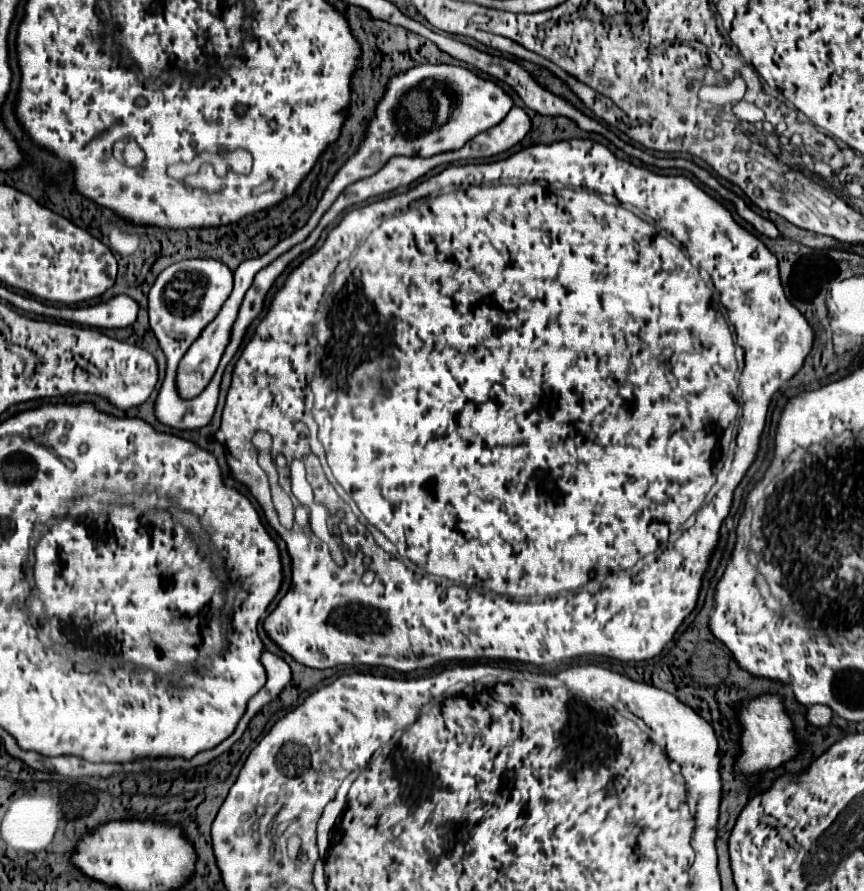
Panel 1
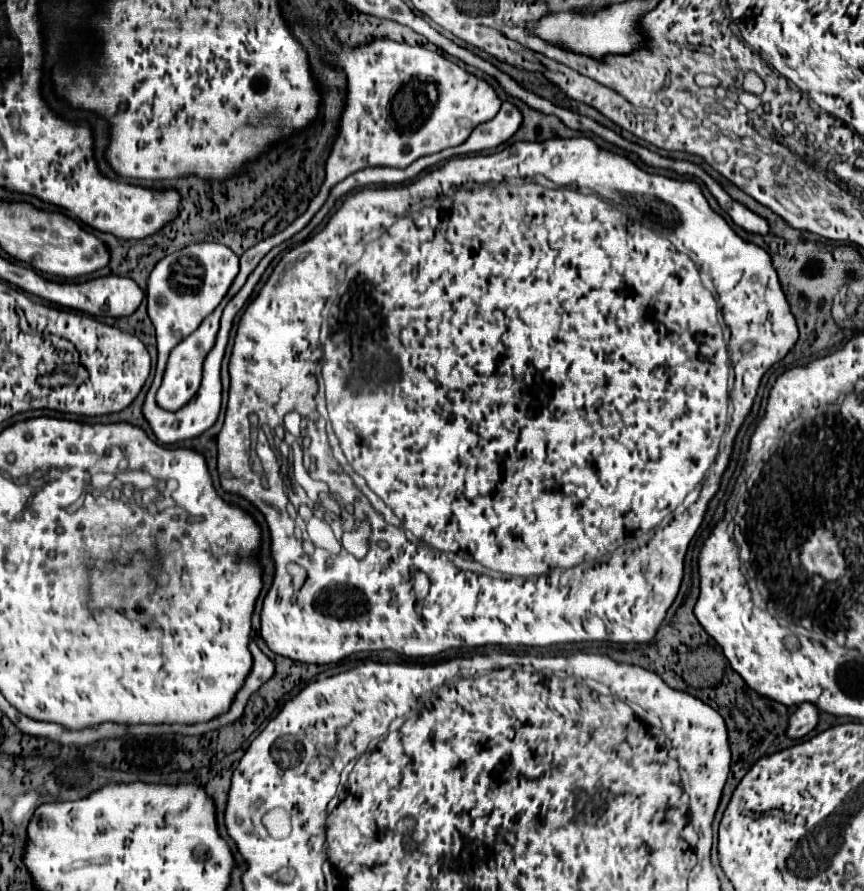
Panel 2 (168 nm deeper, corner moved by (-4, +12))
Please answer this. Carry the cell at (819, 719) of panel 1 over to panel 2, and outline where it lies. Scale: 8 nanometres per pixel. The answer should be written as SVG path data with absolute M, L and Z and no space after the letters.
M800 704L798 710L790 716L790 724L788 724L788 736L790 738L802 738L806 736L810 730L816 728L818 724L818 708L816 704Z

